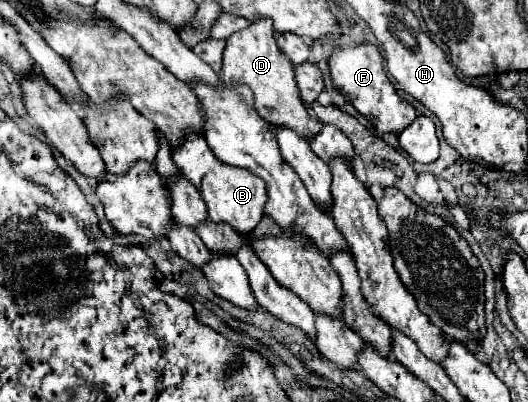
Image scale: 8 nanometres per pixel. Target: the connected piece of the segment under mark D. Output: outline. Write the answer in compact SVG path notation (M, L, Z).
M258 19L244 31L238 31L226 39L220 79L226 85L248 85L254 93L256 111L274 127L288 127L306 141L312 139L312 135L316 135L316 131L322 127L322 123L308 113L296 87L294 65L280 53L272 23L268 23L268 19Z

